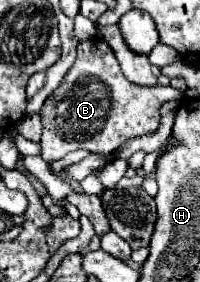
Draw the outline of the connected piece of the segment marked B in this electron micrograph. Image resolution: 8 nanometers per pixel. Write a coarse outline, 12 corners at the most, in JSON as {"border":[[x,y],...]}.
{"border":[[103,38],[39,112],[41,158],[155,132],[173,86],[129,82]]}

